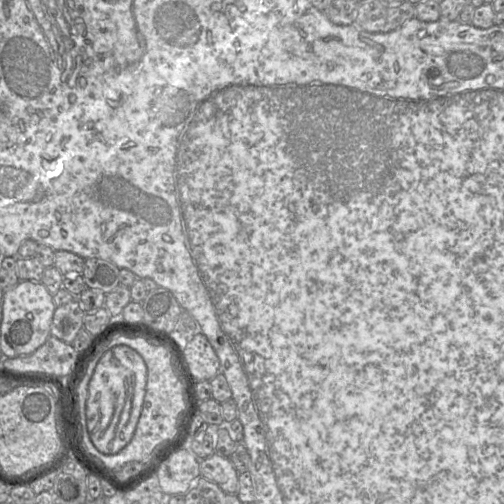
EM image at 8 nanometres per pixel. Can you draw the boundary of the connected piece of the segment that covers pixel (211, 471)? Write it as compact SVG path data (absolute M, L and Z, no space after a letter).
M213 453L200 460L201 477L217 484L228 494L237 494L238 474L229 457Z

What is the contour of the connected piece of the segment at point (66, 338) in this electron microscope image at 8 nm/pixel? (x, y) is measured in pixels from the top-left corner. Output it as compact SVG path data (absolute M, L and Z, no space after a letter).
M78 298L56 306L50 334L66 343L72 343L78 332L84 327L84 315L85 312Z

